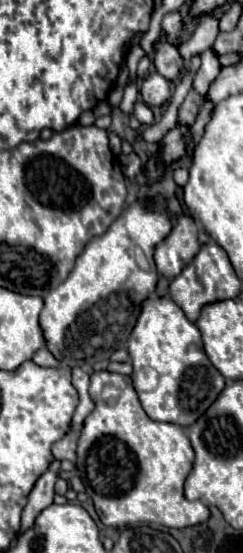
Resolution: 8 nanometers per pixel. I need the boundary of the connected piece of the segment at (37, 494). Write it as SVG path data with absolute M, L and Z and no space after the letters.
M55 460L47 472L41 476L41 480L37 480L37 484L33 486L31 494L29 494L29 502L27 506L23 508L23 514L21 514L21 528L19 528L19 534L23 534L25 530L29 530L35 522L35 518L47 508L53 504L53 486L57 482L57 472L59 472L59 462Z

